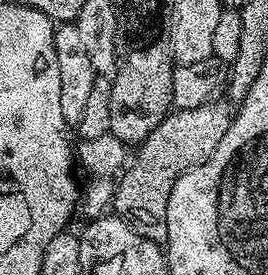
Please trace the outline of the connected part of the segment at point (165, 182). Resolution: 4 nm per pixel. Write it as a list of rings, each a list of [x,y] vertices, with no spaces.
[[[210,101],[186,111],[174,110],[145,138],[144,143],[136,148],[137,157],[134,161],[132,158],[116,184],[111,204],[116,214],[128,217],[138,224],[145,223],[148,219],[164,220],[167,201],[171,201],[171,191],[175,189],[177,178],[183,172],[208,161],[211,153],[219,149],[223,133],[227,133],[233,122],[235,115],[230,104],[217,102]]]

